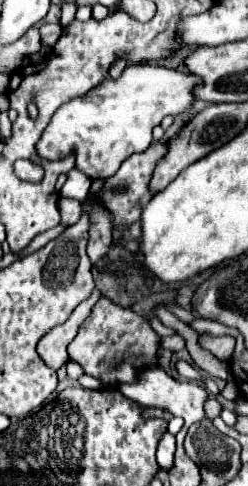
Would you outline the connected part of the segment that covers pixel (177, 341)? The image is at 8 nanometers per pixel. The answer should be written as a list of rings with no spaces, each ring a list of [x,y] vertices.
[[[170,335],[170,337],[160,337],[160,349],[168,349],[168,351],[180,351],[184,349],[186,343],[180,335]]]

